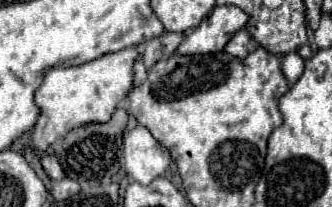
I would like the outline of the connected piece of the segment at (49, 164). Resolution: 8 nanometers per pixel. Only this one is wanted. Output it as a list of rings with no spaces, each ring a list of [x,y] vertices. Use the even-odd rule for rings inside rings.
[[[44,152],[42,154],[42,158],[40,158],[40,162],[42,162],[42,168],[44,168],[44,172],[50,176],[50,178],[54,178],[54,180],[58,180],[58,178],[62,178],[62,168],[60,168],[60,162],[58,162],[58,158],[54,156],[54,154],[48,154],[48,152]]]

